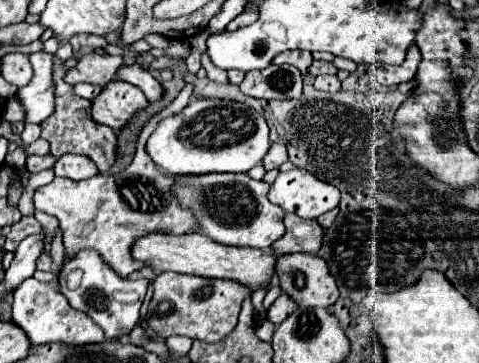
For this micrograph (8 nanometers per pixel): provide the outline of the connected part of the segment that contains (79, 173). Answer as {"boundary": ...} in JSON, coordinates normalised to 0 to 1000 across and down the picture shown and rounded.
{"boundary":[[[157,421],[127,427],[127,433],[115,444],[111,471],[115,471],[115,482],[123,482],[123,488],[144,488],[144,493],[157,493],[157,499],[203,482],[203,466],[198,466],[194,444],[190,444],[186,433],[157,427]]]}

